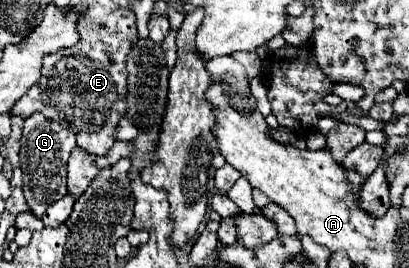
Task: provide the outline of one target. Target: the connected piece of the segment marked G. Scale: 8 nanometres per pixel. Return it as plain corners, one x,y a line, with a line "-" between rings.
35,112
25,118
25,128
21,136
21,170
23,170
23,190
25,200
35,216
43,216
47,206
59,200
67,192
67,160
75,146
75,134
55,120

